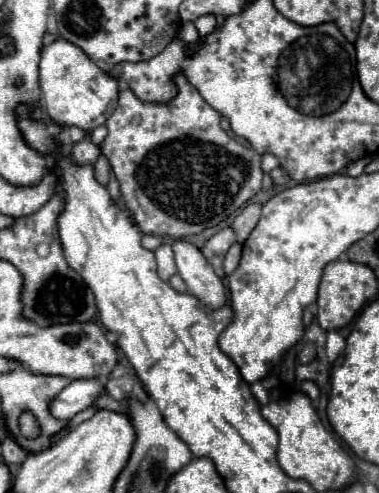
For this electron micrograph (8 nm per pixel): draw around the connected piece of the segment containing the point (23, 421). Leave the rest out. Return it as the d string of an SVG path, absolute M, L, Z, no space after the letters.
M24 410L20 414L20 420L18 422L20 422L20 430L22 430L22 434L26 438L38 438L40 436L40 426L36 422L36 416L30 410Z

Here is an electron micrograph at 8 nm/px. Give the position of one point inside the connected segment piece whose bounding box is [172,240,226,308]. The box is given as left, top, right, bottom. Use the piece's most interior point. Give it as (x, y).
(202, 282)

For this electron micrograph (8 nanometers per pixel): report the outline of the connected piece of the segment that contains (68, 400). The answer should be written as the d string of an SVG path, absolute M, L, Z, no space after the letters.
M96 378L92 380L72 380L50 404L50 412L54 418L70 420L78 412L86 410L94 404L94 400L104 394L104 384Z

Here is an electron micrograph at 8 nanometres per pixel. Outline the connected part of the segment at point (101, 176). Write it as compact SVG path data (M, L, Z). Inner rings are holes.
M100 154L98 160L96 160L96 164L94 164L94 168L96 168L96 180L106 186L106 184L108 184L108 172L110 172L110 162L108 162L108 158L106 158L104 154Z

